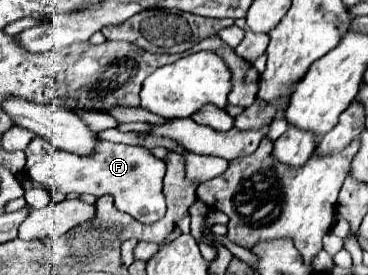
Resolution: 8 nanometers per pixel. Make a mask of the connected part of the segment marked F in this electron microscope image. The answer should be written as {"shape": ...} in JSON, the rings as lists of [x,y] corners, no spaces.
{"shape":[[[35,136],[31,144],[25,148],[27,164],[25,174],[41,184],[47,190],[57,190],[63,194],[93,194],[101,198],[105,194],[113,196],[115,208],[121,212],[131,214],[135,220],[143,224],[153,224],[165,214],[165,198],[163,198],[163,178],[167,166],[161,158],[155,158],[151,150],[143,146],[129,146],[129,144],[115,144],[107,140],[95,142],[95,154],[87,158],[71,154],[67,150],[59,150],[47,142],[47,138]]]}

